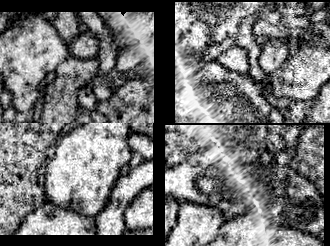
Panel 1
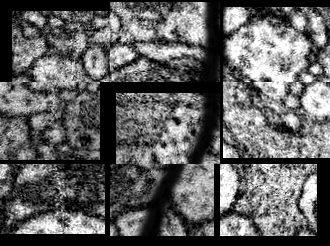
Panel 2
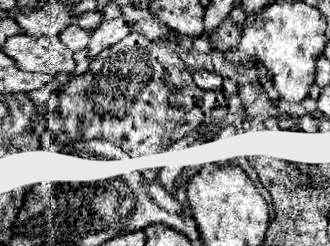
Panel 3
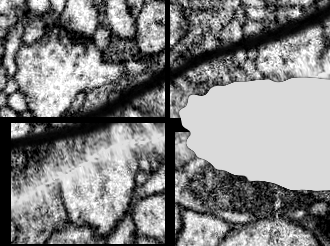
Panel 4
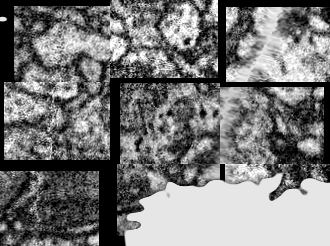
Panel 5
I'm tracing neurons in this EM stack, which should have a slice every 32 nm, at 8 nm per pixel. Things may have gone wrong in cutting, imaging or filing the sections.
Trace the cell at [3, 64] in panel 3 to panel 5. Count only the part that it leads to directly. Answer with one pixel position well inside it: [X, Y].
[8, 107]

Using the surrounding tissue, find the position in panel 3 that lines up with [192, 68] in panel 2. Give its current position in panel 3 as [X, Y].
[166, 49]

